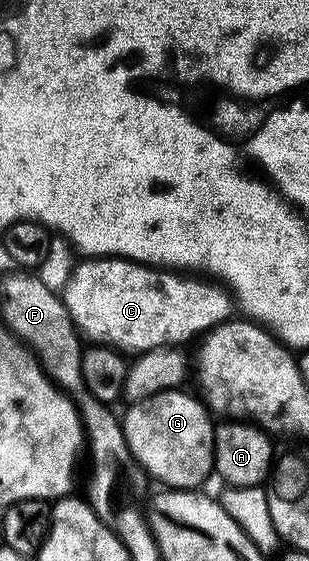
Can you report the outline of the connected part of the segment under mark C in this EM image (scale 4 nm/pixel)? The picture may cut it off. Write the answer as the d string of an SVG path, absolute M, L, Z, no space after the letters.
M84 258L81 261L64 284L62 299L77 333L93 345L114 348L124 354L129 354L128 352L139 354L155 348L180 346L176 344L184 344L192 339L195 341L201 334L218 324L223 324L233 315L234 301L219 283L209 282L204 278L179 280L176 277L179 275L175 271L157 271L149 265L138 264L134 260Z

